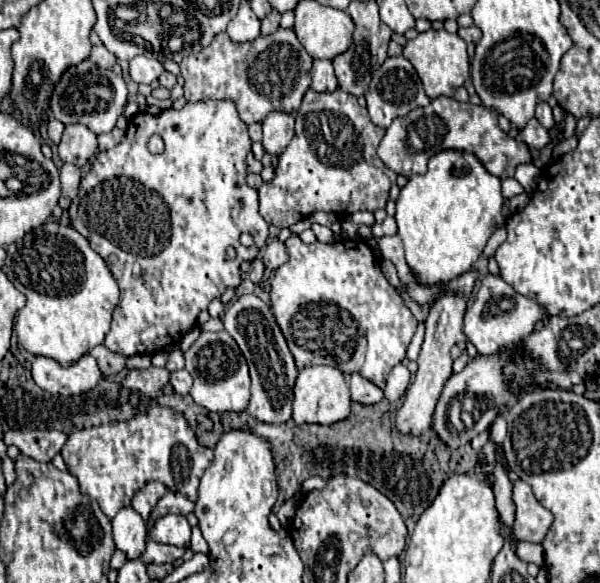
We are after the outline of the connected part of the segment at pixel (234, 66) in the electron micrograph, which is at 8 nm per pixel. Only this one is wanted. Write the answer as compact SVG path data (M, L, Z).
M282 28L244 44L236 44L226 32L220 32L208 48L198 54L190 54L180 62L184 98L188 102L200 102L204 98L230 98L236 102L244 124L262 122L272 110L294 112L300 106L304 92L310 88L310 68L312 58L298 42L294 30Z

